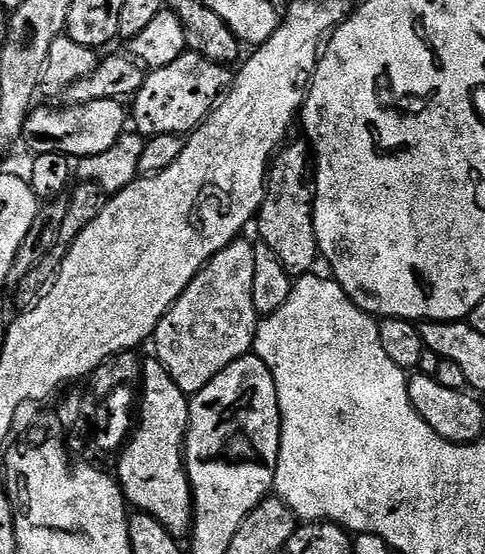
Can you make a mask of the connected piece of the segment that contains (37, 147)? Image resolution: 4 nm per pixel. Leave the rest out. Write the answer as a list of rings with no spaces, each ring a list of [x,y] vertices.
[[[107,99],[64,107],[37,106],[28,115],[23,125],[22,141],[33,150],[33,154],[58,152],[69,159],[96,156],[110,149],[127,130],[128,111],[119,100]]]

